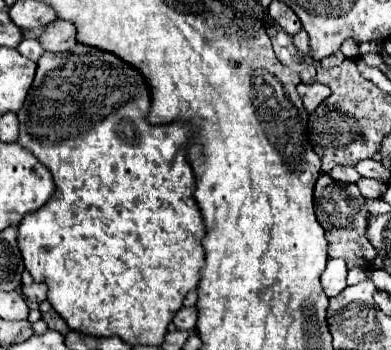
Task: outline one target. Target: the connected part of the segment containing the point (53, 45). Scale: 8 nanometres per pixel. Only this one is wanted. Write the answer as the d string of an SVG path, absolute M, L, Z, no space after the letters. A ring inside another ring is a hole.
M57 18L43 30L39 42L49 52L67 52L77 44L77 28L73 22Z

